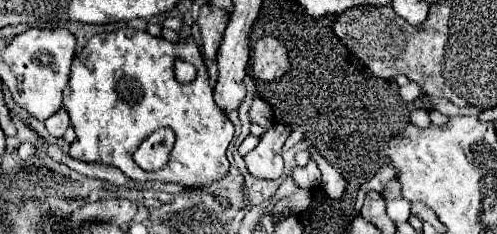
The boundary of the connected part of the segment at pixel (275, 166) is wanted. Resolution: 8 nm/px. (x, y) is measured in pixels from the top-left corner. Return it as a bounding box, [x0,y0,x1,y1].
[244,124,290,180]

